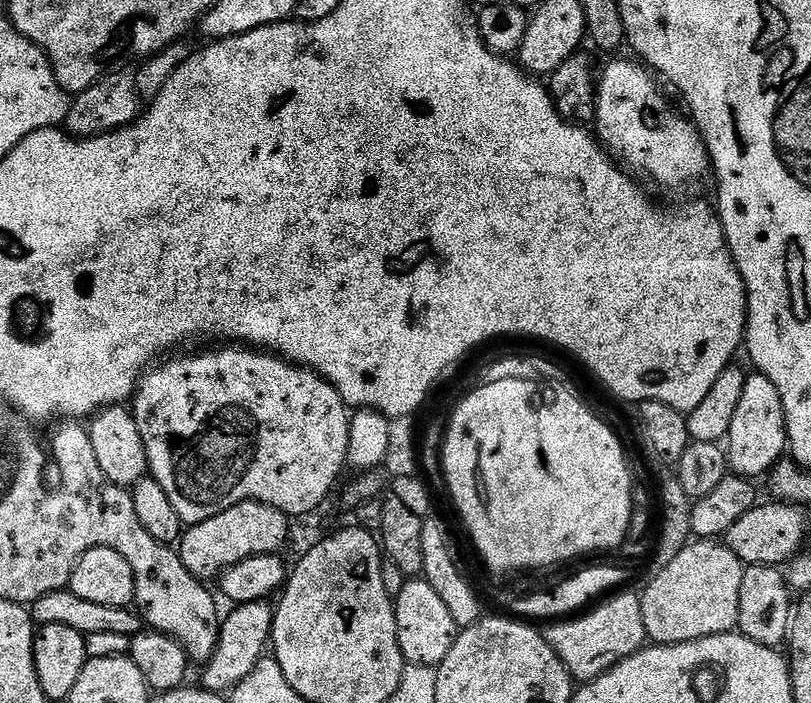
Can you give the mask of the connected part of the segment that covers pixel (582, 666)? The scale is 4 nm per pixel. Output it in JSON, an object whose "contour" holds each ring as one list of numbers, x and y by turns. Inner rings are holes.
{"contour":[[632,590,621,591,597,603,587,614,561,619,559,622,549,623,545,628,548,629,543,629,544,641,556,651,576,682,599,679,625,657,639,652,648,640,644,602,639,595,636,597]]}

